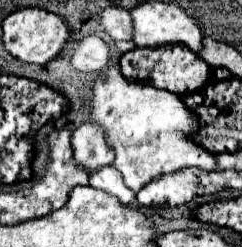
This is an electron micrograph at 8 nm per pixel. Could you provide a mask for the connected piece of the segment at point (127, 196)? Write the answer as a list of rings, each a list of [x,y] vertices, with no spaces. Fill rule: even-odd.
[[[103,166],[103,170],[99,170],[99,174],[93,174],[89,178],[89,184],[111,196],[117,196],[121,204],[129,204],[135,200],[135,194],[125,186],[123,176],[113,166]]]

